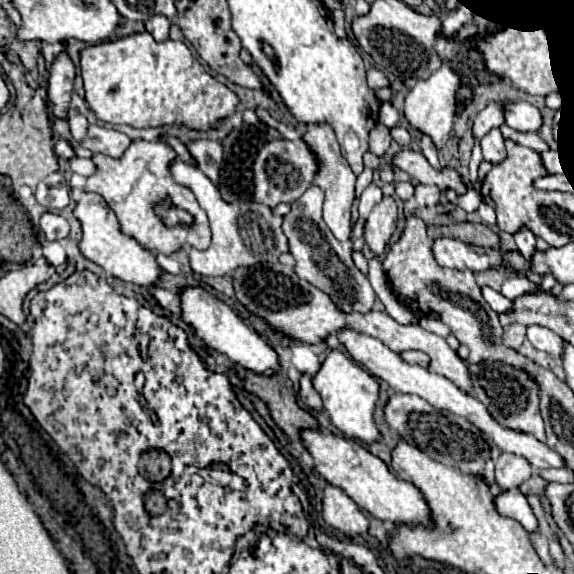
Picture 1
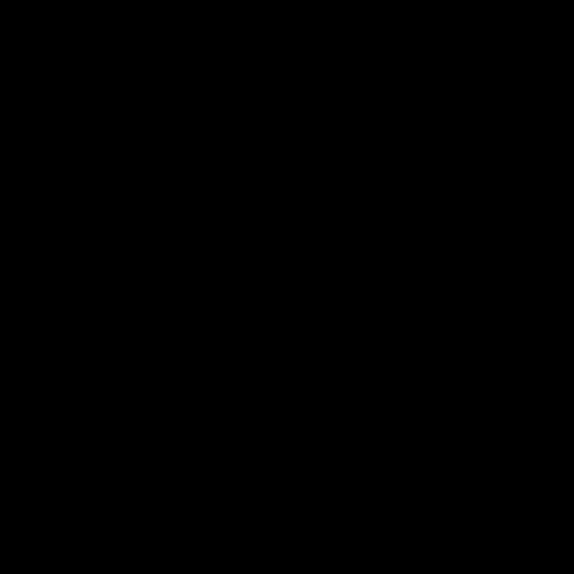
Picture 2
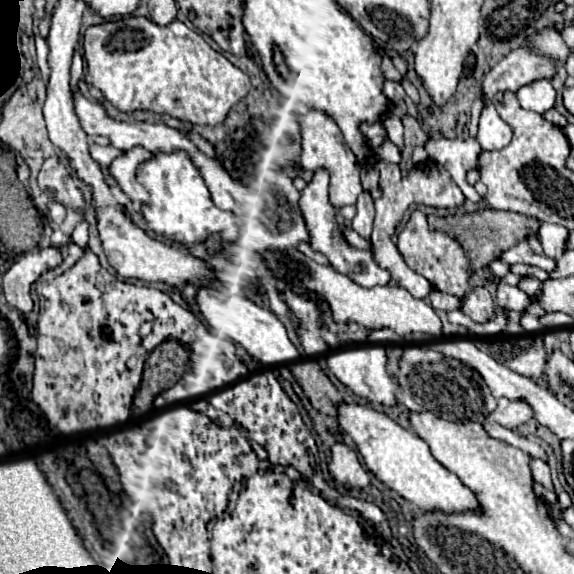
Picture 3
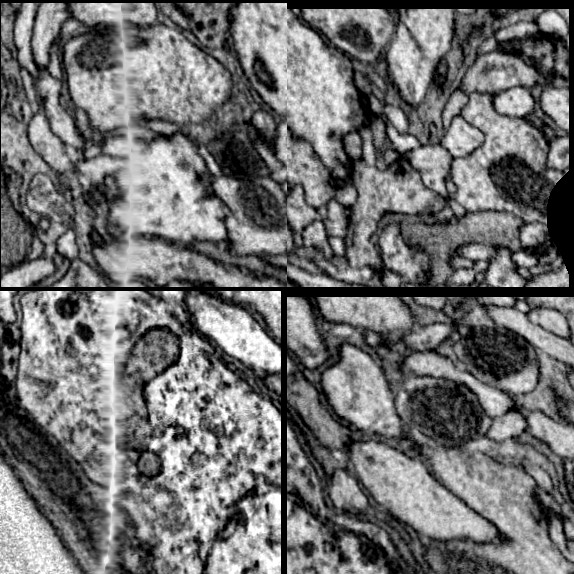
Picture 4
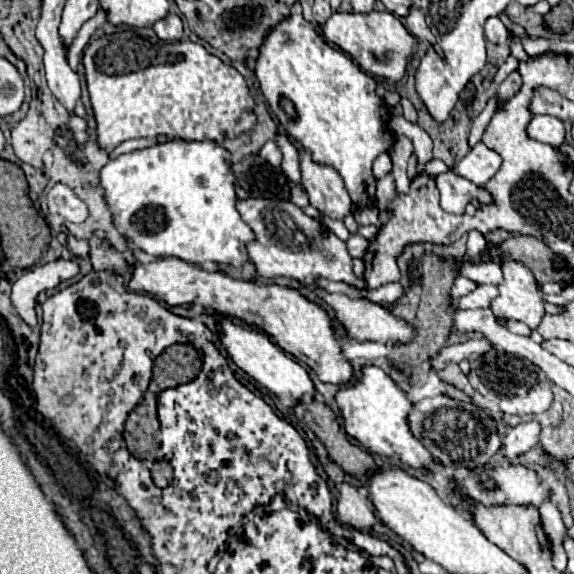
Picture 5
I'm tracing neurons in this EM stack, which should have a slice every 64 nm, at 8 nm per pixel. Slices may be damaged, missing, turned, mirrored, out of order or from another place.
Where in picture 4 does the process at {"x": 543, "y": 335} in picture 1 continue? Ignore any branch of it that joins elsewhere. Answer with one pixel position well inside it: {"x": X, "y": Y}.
{"x": 550, "y": 320}

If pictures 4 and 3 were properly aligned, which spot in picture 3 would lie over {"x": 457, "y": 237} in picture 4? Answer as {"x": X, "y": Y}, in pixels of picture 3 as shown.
{"x": 481, "y": 239}

